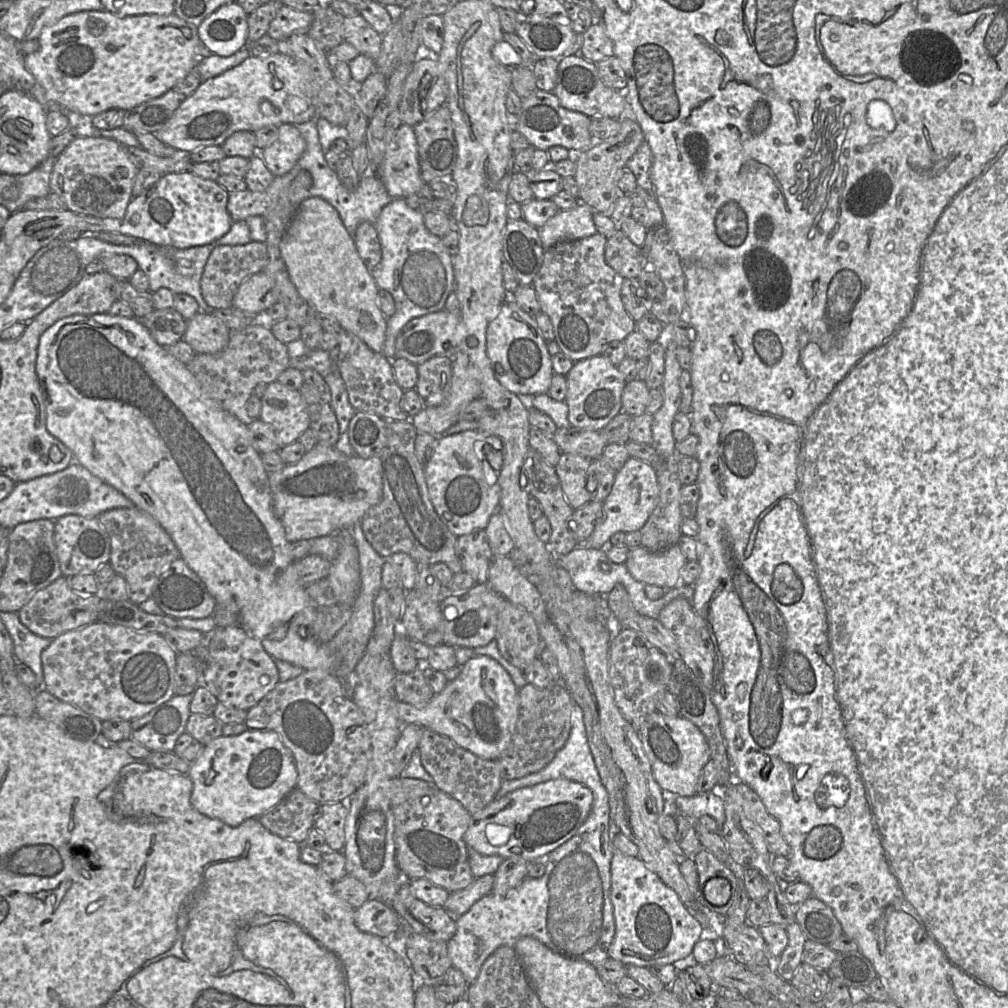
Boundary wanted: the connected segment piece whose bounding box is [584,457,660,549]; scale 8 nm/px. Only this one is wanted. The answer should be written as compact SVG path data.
M630 457L616 472L612 490L603 502L602 517L597 520L595 529L584 546L605 549L614 533L640 531L654 511L659 494L658 477L653 466L644 460Z

